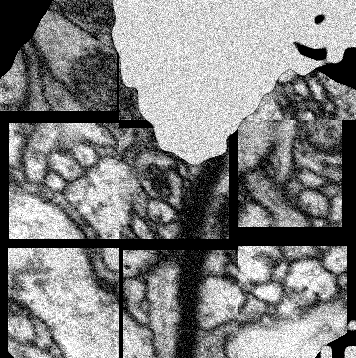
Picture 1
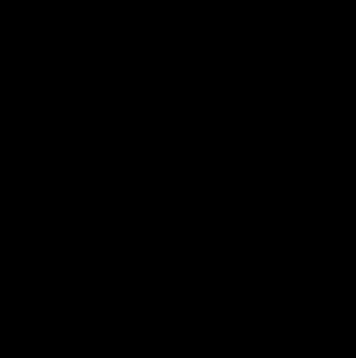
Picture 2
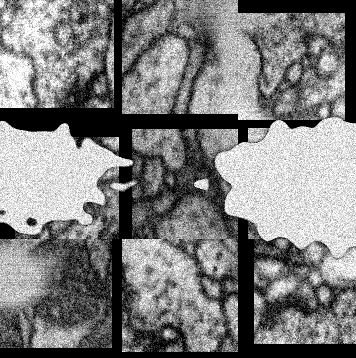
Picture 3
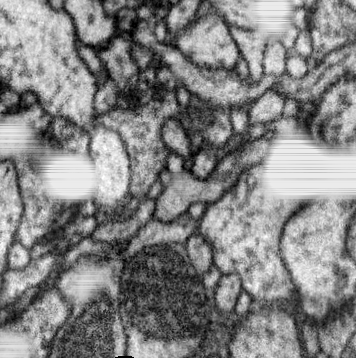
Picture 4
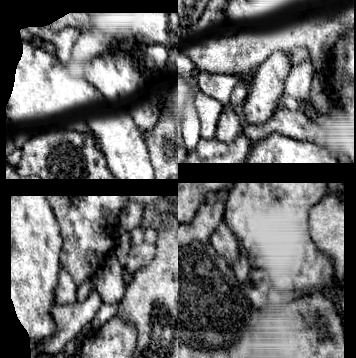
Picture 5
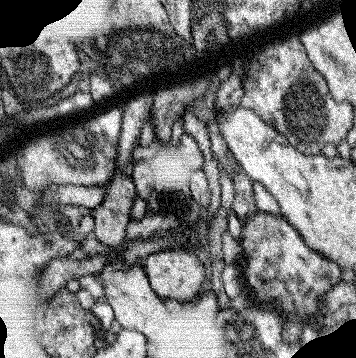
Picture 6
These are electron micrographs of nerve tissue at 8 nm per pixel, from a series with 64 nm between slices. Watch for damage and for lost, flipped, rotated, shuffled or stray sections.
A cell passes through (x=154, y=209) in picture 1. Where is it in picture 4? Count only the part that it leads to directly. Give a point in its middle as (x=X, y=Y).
(x=206, y=160)

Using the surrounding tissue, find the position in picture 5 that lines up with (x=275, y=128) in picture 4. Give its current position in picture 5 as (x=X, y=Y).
(x=289, y=87)

